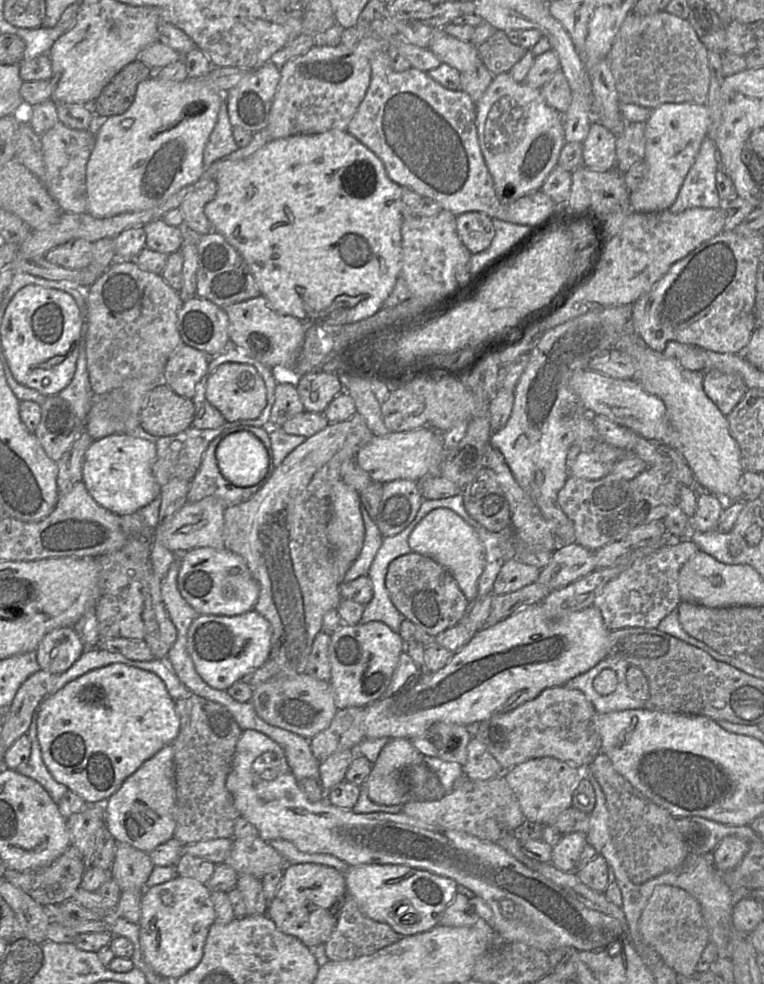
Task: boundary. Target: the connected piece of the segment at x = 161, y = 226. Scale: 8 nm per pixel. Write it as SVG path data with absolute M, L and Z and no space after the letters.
M161 218L148 222L144 226L145 247L169 255L180 250L182 244L181 227L170 226Z

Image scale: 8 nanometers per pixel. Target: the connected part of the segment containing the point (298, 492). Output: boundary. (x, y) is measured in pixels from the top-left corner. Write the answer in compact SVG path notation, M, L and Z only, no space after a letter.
M355 413L350 418L336 423L329 423L324 429L307 438L303 443L290 452L283 462L274 468L270 477L259 488L259 490L248 500L226 507L224 512L223 537L226 549L241 556L248 565L253 578L259 585L259 597L254 606L254 610L262 615L271 625L271 654L278 666L277 675L295 675L305 673L308 658L312 650L312 645L316 635L323 629L323 616L332 609L336 609L342 600L340 593L340 583L334 573L333 557L330 543L327 538L326 528L331 515L331 494L334 485L341 480L340 468L344 461L355 458L358 451L374 437L368 428L364 418Z

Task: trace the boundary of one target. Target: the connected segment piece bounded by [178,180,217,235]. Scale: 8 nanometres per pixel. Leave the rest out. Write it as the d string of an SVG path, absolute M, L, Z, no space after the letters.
M215 180L188 193L178 207L183 215L184 225L187 229L199 235L212 231L212 226L204 213L204 206L211 201L217 191Z

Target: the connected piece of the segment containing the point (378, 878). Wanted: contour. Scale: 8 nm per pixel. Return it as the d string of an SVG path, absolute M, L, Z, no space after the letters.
M359 864L349 866L344 875L347 894L355 899L360 911L388 924L401 936L421 933L438 925L442 913L457 894L457 883L453 879L407 865Z

